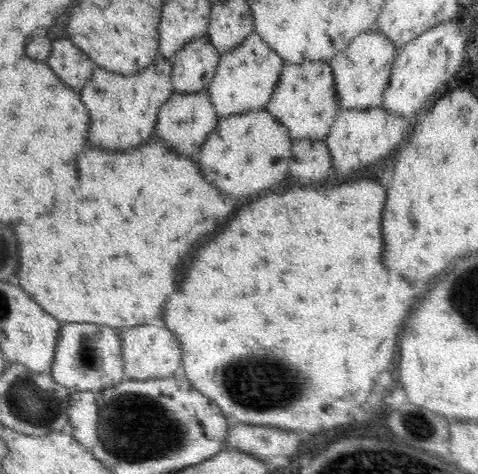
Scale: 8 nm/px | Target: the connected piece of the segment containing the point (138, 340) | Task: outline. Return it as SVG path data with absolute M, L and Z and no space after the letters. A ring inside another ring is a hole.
M136 326L127 328L122 334L123 365L127 379L139 381L164 378L182 372L180 344L175 334L166 328Z

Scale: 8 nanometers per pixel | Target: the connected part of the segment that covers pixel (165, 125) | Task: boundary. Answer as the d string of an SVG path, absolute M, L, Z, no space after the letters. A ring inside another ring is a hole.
M206 89L202 92L173 92L168 102L158 112L156 134L158 138L178 154L196 154L207 136L218 124L219 116L209 99Z

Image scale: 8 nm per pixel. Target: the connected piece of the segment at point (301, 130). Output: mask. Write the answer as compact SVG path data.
M306 60L302 64L283 63L277 86L265 109L288 129L292 140L306 137L327 139L339 111L332 67L328 60Z

